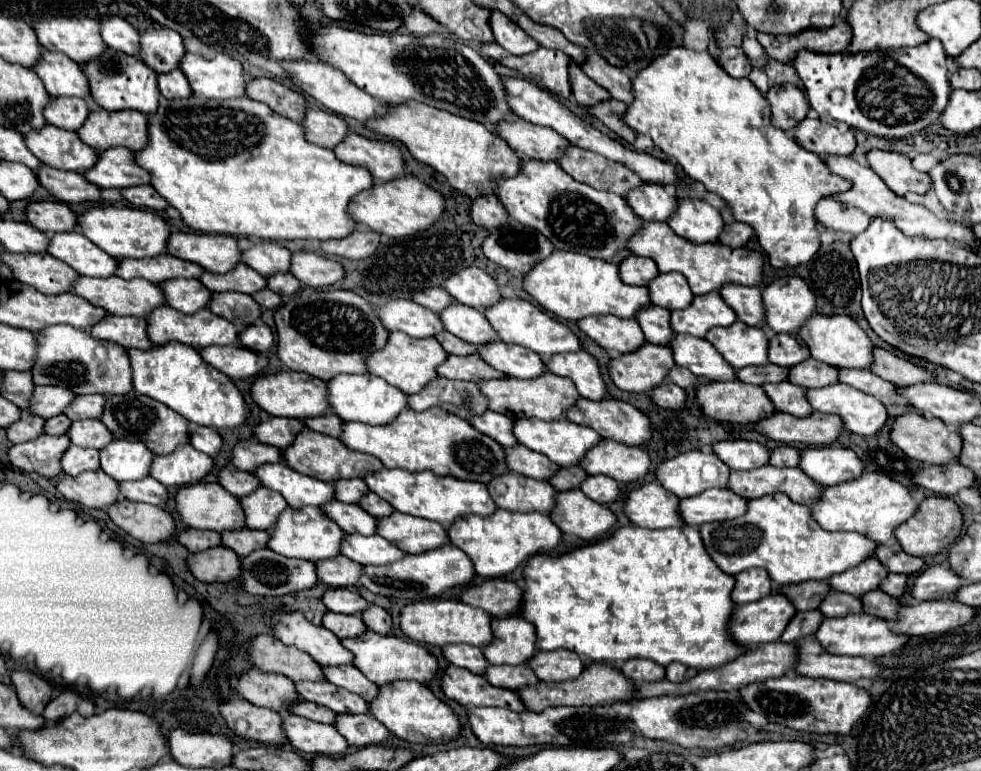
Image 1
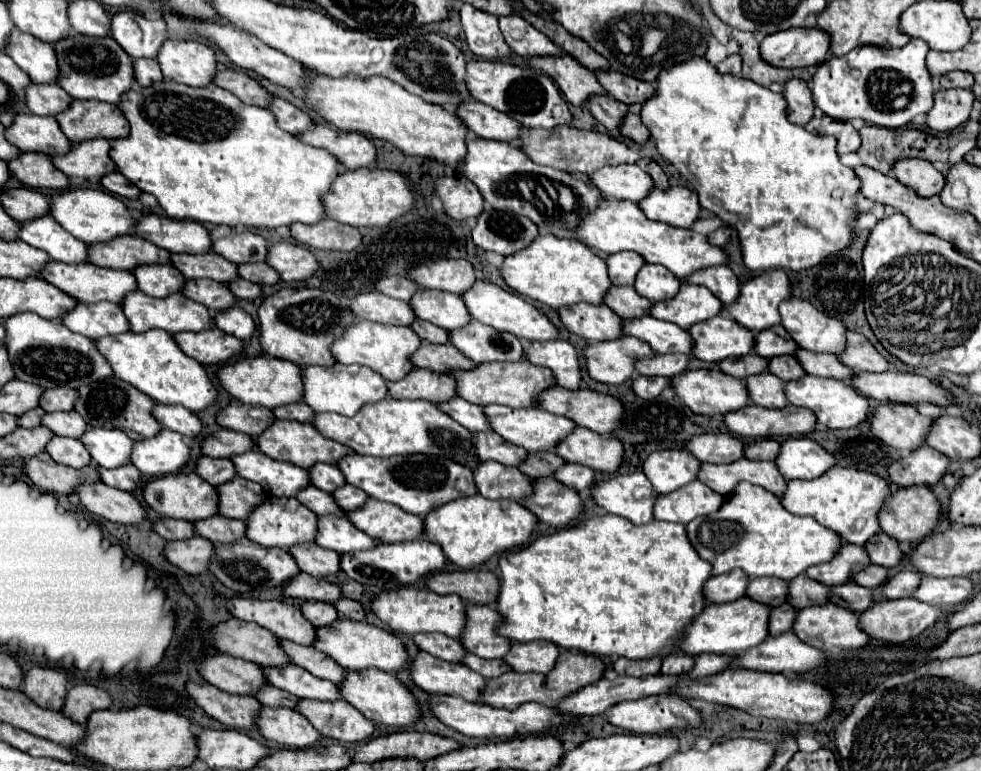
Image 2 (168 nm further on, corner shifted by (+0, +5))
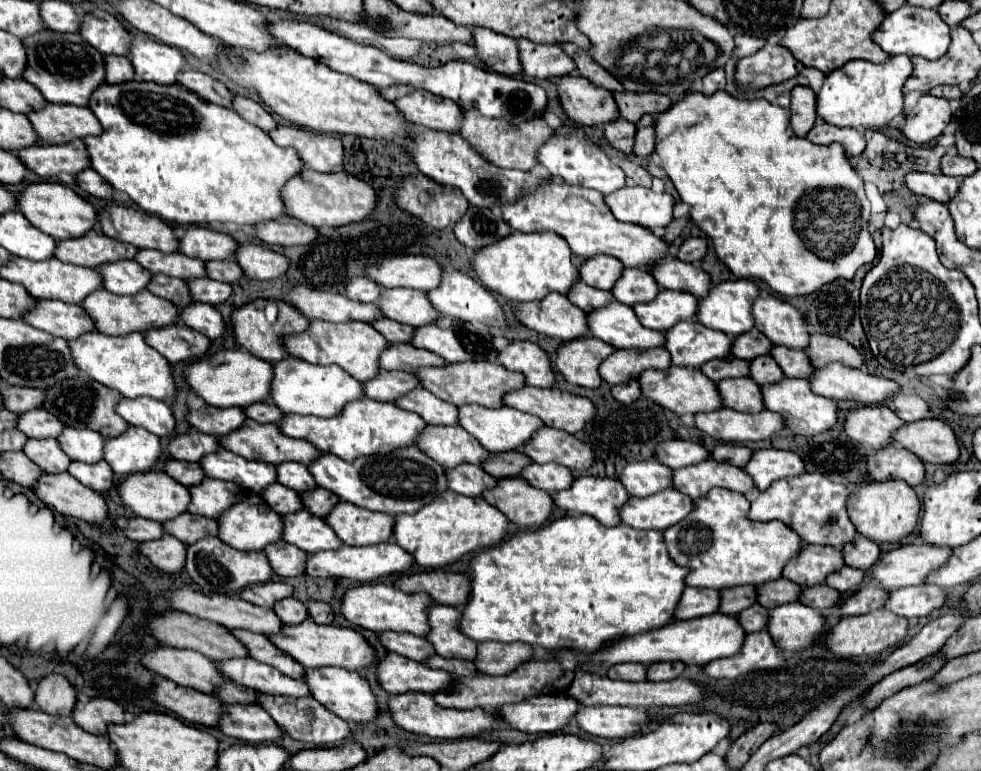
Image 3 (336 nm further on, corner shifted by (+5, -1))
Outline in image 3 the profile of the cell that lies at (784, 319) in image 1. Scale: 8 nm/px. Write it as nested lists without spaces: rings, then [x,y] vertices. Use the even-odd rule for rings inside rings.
[[[728,280],[710,290],[706,298],[698,304],[698,320],[714,330],[722,330],[728,336],[738,338],[740,334],[754,328],[754,316],[752,316],[752,304],[760,296],[760,288],[752,280]]]

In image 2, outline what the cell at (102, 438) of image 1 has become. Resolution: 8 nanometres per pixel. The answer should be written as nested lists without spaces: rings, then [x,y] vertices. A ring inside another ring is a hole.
[[[73,410],[73,412],[51,412],[41,418],[41,424],[47,426],[57,436],[69,436],[69,438],[81,438],[87,430],[85,420]]]

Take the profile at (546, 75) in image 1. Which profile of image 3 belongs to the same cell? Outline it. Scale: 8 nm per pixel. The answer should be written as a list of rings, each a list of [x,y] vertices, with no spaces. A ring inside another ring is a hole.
[[[578,74],[560,76],[554,84],[568,120],[586,126],[600,126],[618,118],[618,108],[610,90],[598,88]]]

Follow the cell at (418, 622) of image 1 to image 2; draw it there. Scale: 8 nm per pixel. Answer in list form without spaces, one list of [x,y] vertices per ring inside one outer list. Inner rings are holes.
[[[403,586],[401,590],[385,590],[371,600],[371,612],[385,622],[393,632],[441,632],[451,638],[461,636],[465,626],[465,604],[457,594],[437,594],[431,590],[419,590],[415,586]]]

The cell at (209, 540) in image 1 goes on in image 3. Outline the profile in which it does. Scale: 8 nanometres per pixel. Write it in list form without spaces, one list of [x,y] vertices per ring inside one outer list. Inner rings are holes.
[[[120,518],[118,520],[118,528],[132,540],[136,542],[148,542],[148,540],[158,540],[166,534],[164,526],[160,522],[154,520],[146,520],[146,518]]]

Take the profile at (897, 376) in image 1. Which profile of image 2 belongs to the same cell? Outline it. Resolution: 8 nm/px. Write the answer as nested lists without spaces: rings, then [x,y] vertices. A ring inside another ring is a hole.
[[[847,330],[847,344],[841,354],[837,354],[837,360],[845,366],[853,368],[855,372],[885,372],[891,368],[891,364],[869,344],[869,340],[863,334]]]

